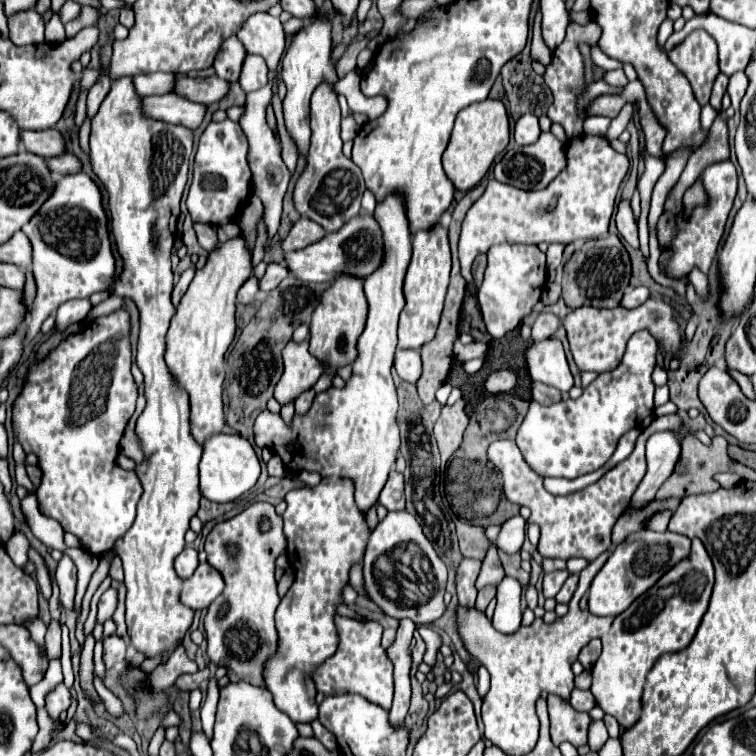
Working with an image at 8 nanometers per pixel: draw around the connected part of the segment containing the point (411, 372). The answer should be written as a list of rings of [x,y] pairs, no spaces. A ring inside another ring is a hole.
[[[396,350],[394,356],[394,370],[406,382],[416,382],[422,374],[422,362],[418,350]]]

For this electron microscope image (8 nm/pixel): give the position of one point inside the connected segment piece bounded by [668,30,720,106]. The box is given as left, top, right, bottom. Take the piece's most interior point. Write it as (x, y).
(697, 56)

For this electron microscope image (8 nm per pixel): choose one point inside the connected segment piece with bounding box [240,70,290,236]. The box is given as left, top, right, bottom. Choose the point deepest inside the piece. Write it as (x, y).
(270, 176)

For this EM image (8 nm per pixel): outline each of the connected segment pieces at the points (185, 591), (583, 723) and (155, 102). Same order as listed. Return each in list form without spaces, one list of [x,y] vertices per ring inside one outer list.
[[[200,564],[196,572],[184,580],[180,602],[192,610],[206,610],[208,604],[222,592],[224,580],[210,564]]]
[[[548,696],[548,714],[550,714],[550,736],[554,746],[570,742],[580,748],[588,742],[588,726],[592,722],[590,714],[574,710],[564,698]]]
[[[164,94],[164,96],[144,96],[142,112],[152,120],[162,120],[166,124],[180,124],[190,130],[196,130],[206,114],[206,106],[184,100],[182,96]]]

